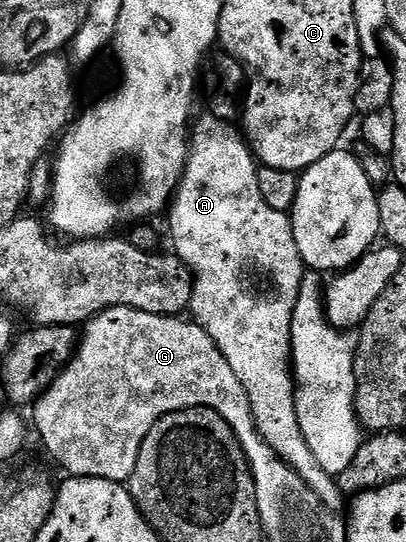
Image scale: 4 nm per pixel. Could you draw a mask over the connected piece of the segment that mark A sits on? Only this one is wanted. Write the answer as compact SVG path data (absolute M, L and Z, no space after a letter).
M213 116L200 118L193 123L186 171L182 173L182 182L168 210L170 234L174 237L173 253L194 274L189 313L193 321L204 328L204 332L208 332L216 348L220 348L232 372L236 372L236 380L244 384L256 428L263 440L297 472L300 480L304 480L312 492L316 492L316 496L320 496L329 510L338 510L341 502L344 502L344 495L340 492L335 475L324 472L324 468L316 464L316 456L312 456L312 448L308 448L308 440L304 440L300 432L300 420L296 420L290 337L292 314L296 312L296 302L302 288L304 263L293 239L291 215L268 208L264 196L260 196L259 163L254 151L240 140L239 127L237 130L233 121Z

